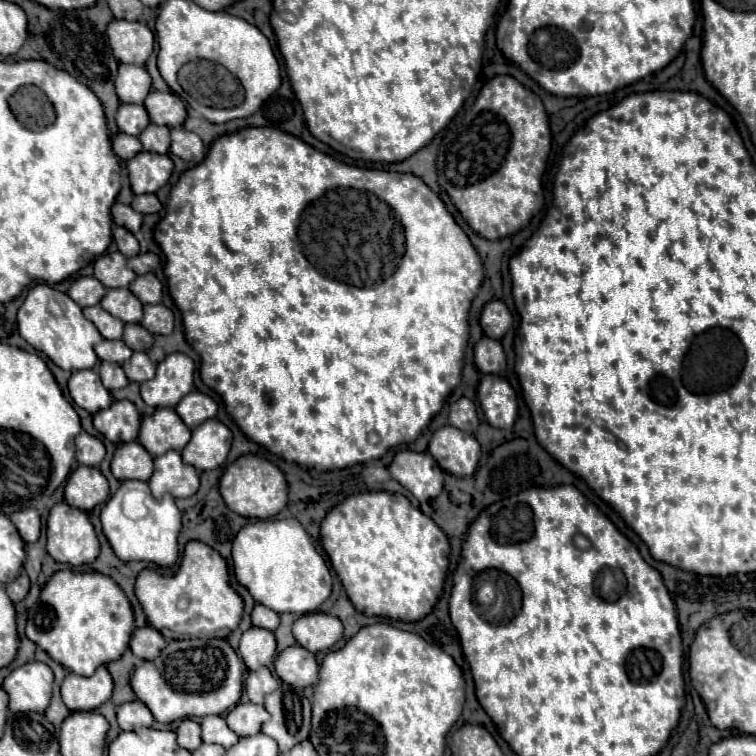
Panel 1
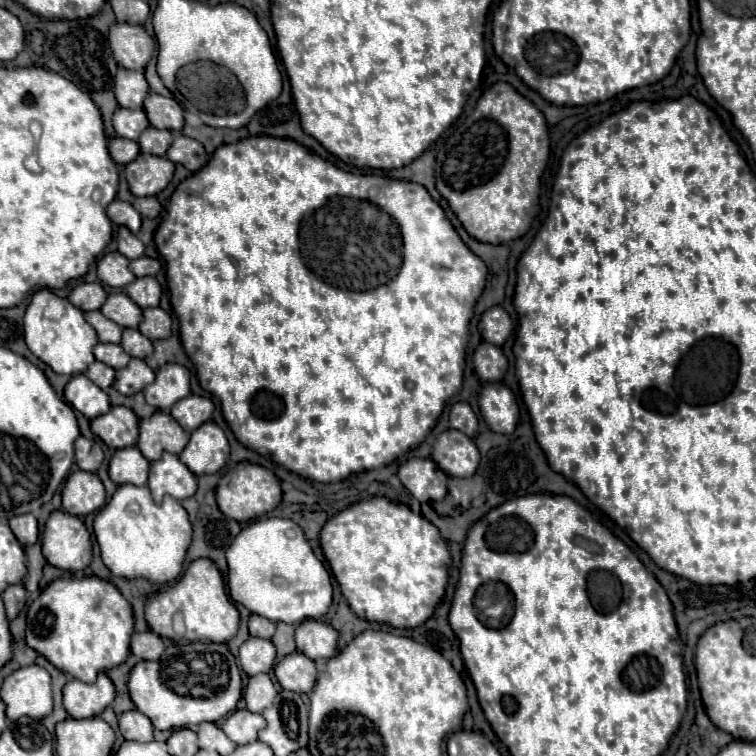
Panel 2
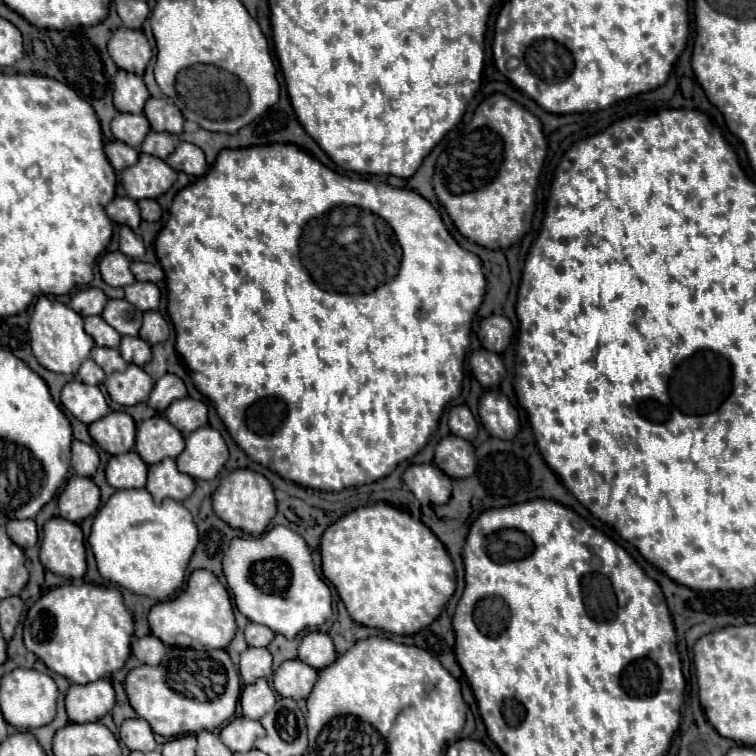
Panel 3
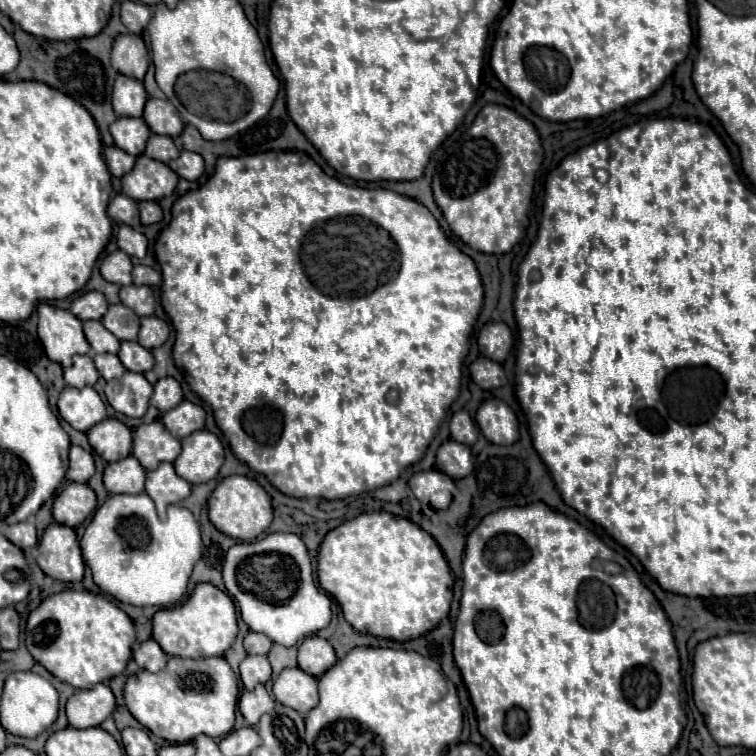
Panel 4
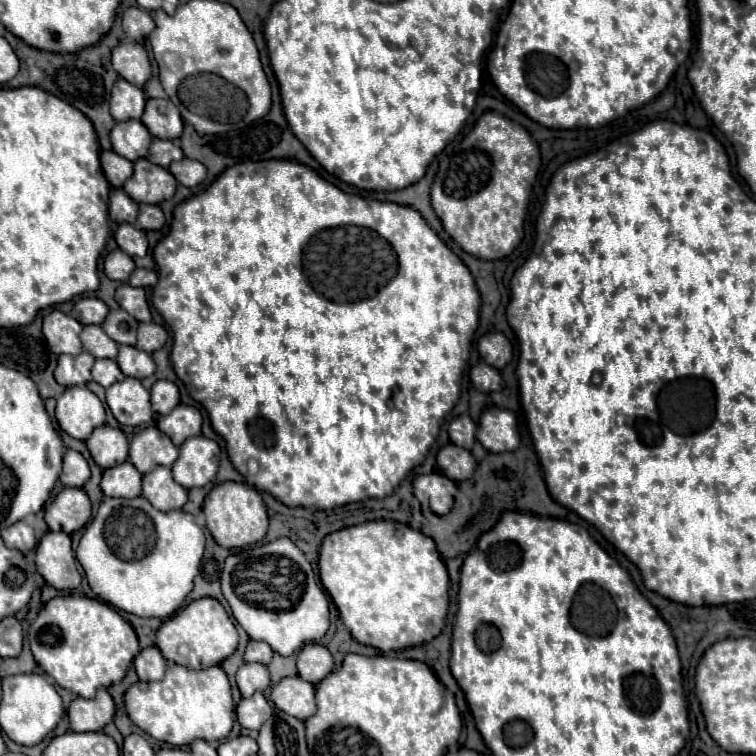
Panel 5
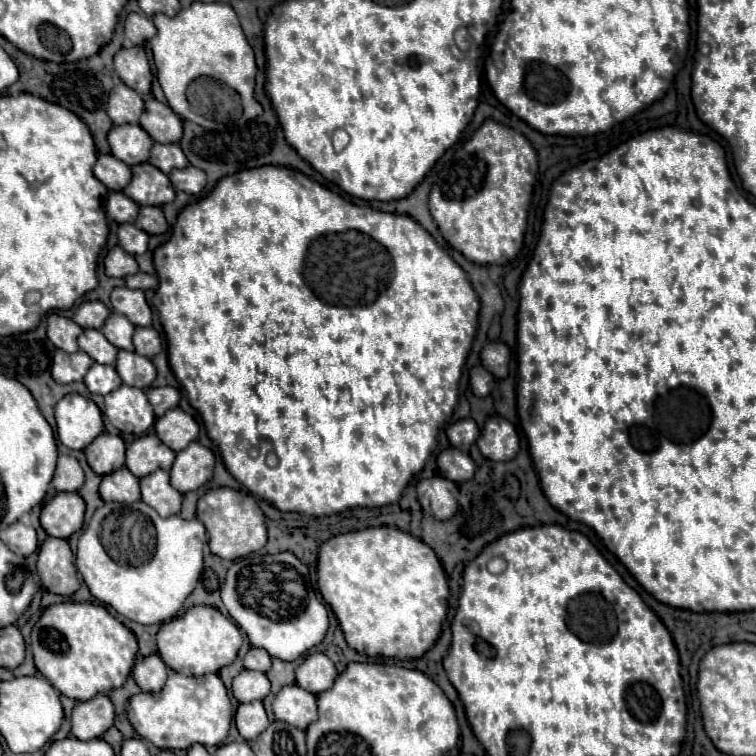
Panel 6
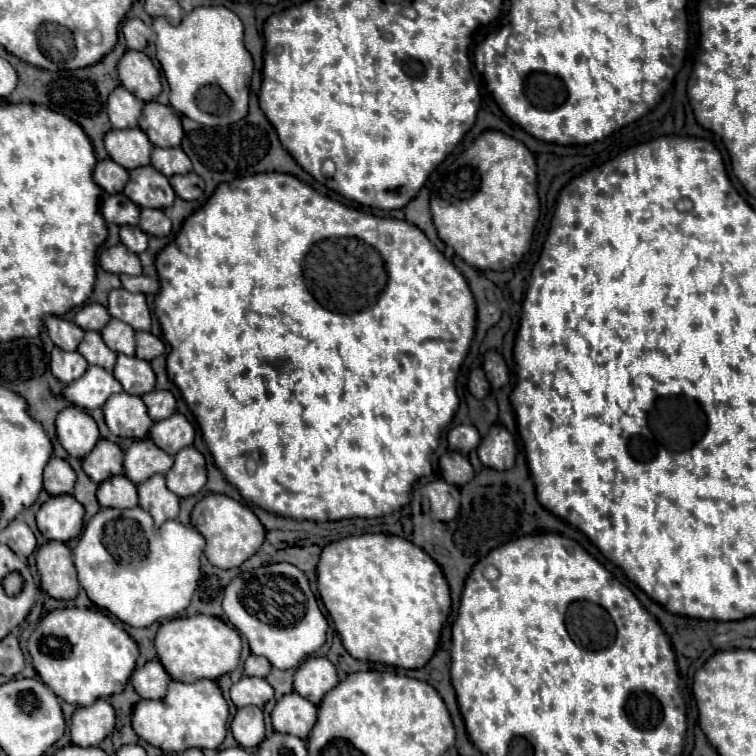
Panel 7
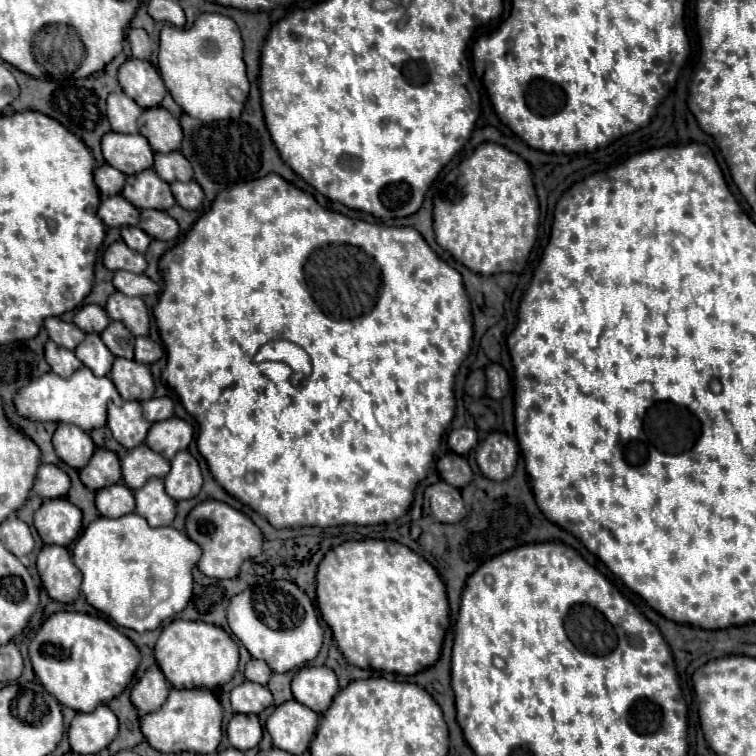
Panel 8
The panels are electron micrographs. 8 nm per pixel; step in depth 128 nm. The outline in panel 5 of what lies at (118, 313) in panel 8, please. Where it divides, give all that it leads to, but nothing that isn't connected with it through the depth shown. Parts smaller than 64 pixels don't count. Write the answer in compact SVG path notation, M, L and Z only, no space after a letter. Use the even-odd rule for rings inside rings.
M122 284L116 288L114 298L120 304L120 308L126 310L138 322L150 322L152 320L150 306L146 302L146 294L142 288L132 288L130 284Z

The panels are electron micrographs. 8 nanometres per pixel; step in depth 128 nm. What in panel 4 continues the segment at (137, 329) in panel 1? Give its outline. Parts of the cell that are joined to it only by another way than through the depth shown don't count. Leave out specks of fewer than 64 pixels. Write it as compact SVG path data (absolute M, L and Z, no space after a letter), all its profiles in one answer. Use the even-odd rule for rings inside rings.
M122 342L118 358L124 364L124 368L130 372L144 374L144 372L152 370L152 366L154 366L152 352L144 346L140 346L138 342Z

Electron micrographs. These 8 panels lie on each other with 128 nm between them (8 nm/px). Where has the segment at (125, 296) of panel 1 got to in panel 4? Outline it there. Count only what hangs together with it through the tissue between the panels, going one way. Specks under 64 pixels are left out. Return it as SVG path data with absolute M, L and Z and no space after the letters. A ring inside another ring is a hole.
M116 304L116 306L108 308L108 312L102 318L102 324L118 340L136 340L136 334L138 334L138 328L140 328L140 318L128 306Z

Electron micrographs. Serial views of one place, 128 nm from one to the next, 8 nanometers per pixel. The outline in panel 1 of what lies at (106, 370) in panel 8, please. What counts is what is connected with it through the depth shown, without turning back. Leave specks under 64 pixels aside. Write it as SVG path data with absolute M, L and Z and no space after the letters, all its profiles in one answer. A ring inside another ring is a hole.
M88 306L84 308L84 316L98 328L98 332L108 340L120 340L124 334L124 322L116 320L108 312L104 312L100 306Z

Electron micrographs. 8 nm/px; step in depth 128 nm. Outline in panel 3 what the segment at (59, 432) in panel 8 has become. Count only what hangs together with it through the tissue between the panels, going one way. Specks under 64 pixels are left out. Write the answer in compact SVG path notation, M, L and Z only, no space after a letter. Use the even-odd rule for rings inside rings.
M72 380L62 388L60 402L70 414L74 414L76 420L80 420L86 426L110 412L100 388L80 384L78 380Z

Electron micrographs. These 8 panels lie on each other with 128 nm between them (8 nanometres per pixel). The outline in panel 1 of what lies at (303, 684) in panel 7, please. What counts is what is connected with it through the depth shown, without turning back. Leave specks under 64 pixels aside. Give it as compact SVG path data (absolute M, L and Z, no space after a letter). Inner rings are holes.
M310 612L296 620L292 634L300 646L316 654L320 650L332 648L342 638L342 622L332 614Z

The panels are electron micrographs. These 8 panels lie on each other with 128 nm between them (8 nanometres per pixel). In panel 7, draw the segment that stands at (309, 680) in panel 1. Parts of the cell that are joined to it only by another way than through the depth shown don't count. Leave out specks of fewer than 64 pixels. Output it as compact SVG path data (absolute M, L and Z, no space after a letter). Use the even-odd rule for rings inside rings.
M292 692L288 696L282 696L276 702L270 718L276 732L292 734L306 740L310 730L316 724L316 714L318 714L318 708L310 700Z

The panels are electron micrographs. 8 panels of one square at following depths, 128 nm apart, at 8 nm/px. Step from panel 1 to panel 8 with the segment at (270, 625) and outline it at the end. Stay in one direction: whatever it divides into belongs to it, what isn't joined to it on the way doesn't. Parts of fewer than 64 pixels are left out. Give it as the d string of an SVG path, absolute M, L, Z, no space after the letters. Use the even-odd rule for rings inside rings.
M252 658L252 660L246 664L246 680L266 686L268 680L270 680L270 676L272 676L272 670L270 670L268 664L264 664L262 660L254 660L254 658Z

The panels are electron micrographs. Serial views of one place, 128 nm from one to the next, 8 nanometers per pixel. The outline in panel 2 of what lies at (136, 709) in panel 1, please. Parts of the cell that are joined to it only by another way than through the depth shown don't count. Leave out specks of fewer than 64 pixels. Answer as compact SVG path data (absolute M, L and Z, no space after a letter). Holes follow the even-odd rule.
M138 710L124 712L120 718L120 732L124 740L134 740L134 742L150 742L154 740L154 726L148 716L144 716Z

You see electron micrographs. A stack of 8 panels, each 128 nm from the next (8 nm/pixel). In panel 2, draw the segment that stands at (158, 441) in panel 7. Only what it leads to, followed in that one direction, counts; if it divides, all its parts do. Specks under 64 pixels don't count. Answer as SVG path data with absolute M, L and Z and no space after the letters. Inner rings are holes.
M188 396L184 400L178 400L170 414L172 418L186 430L186 432L192 432L196 430L200 424L208 422L210 416L212 416L212 410L214 410L214 404L210 398L204 398L204 396Z

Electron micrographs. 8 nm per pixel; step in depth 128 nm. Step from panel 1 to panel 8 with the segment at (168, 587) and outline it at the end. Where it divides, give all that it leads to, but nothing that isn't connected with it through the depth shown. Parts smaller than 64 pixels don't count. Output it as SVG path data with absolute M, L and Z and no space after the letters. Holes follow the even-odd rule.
M188 620L170 622L162 630L156 642L154 656L166 680L178 690L182 688L192 690L192 686L214 690L230 682L238 670L236 642L222 628L212 628L212 624L200 624L200 622L188 622Z

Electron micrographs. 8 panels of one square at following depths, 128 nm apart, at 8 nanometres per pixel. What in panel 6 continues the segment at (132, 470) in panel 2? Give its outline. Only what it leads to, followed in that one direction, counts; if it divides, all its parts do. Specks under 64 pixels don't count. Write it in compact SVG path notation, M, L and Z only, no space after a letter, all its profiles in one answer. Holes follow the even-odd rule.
M120 468L104 476L100 482L100 498L104 502L122 502L122 504L132 504L140 500L138 478L132 476L128 468Z

